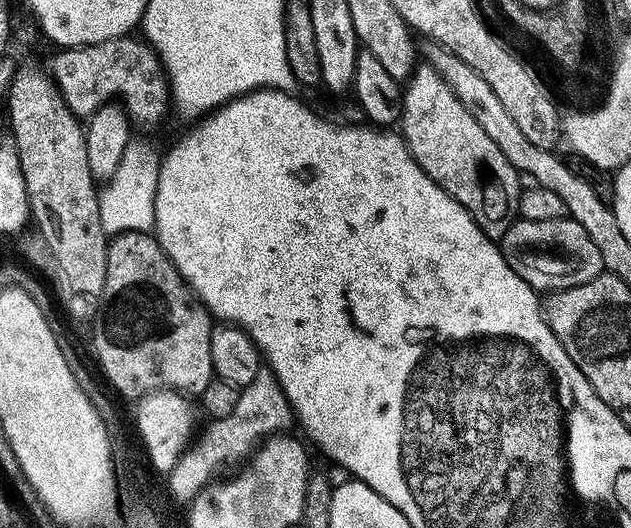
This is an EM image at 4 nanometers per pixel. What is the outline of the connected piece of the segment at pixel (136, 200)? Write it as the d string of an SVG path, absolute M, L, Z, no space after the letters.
M131 143L127 147L119 169L105 182L98 194L100 223L107 235L140 233L153 226L158 167L159 162L150 161L150 153L144 146Z

